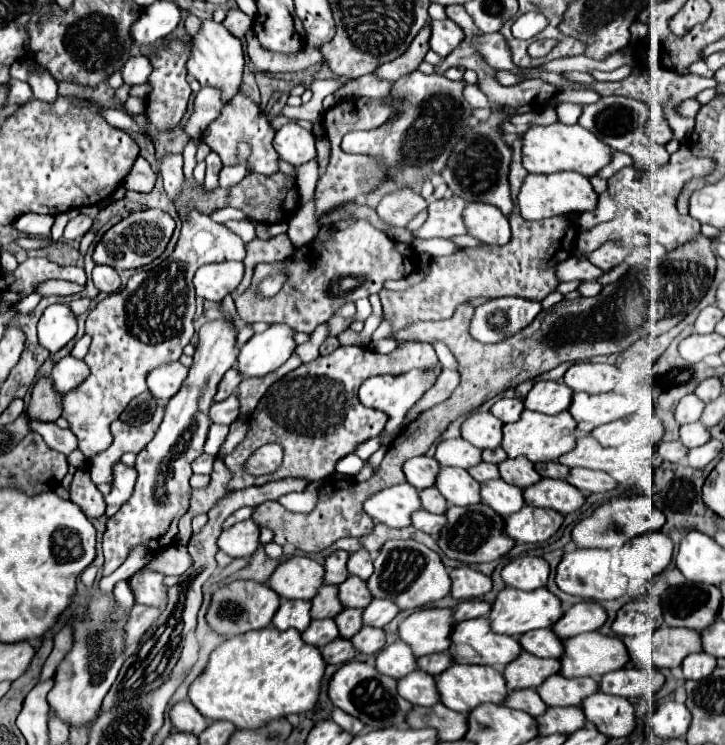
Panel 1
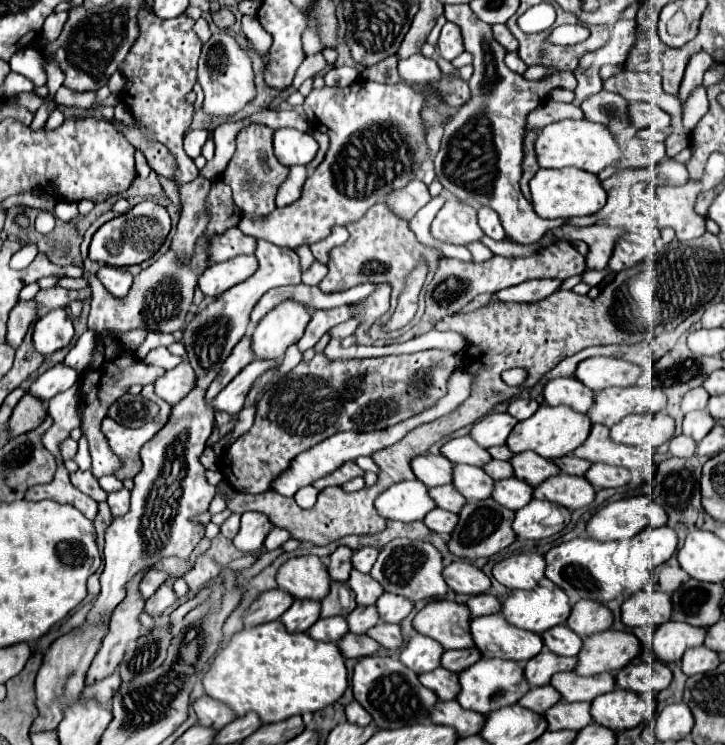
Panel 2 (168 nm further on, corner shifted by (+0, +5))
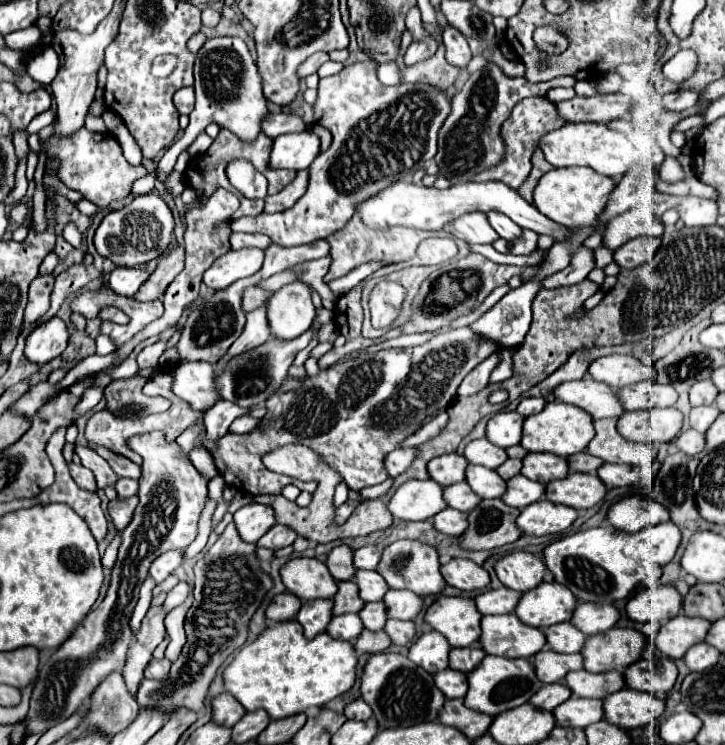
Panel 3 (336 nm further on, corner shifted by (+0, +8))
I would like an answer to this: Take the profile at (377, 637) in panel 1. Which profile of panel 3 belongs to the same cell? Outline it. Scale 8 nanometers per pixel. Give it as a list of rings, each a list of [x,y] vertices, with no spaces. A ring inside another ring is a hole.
[[[388,618],[384,630],[386,630],[386,634],[390,636],[390,640],[392,640],[396,646],[406,646],[406,644],[412,642],[414,636],[416,636],[416,626],[414,626],[414,622],[404,622],[404,620],[394,620],[394,618]]]

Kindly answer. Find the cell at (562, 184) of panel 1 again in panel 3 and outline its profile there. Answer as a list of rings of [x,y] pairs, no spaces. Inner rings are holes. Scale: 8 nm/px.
[[[554,168],[542,176],[534,190],[534,206],[542,210],[548,218],[562,222],[570,228],[594,228],[604,212],[616,182],[612,178],[600,176],[590,168]]]

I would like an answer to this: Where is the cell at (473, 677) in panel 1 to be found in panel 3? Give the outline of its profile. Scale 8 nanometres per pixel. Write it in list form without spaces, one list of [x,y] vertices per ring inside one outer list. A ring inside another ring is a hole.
[[[486,656],[476,670],[468,674],[468,694],[464,698],[464,704],[470,710],[478,710],[490,716],[496,716],[504,710],[516,708],[526,704],[540,688],[542,682],[536,678],[534,664],[526,658],[502,658],[502,656]]]

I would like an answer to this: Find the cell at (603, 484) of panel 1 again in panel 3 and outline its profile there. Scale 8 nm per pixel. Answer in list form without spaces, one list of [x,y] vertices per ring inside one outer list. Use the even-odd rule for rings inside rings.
[[[604,464],[598,470],[598,476],[608,488],[616,488],[616,486],[636,484],[640,478],[640,470],[638,466],[630,466],[630,464]]]

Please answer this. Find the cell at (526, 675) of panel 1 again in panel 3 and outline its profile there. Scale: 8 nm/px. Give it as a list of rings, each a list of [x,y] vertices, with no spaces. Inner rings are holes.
[[[540,650],[534,658],[538,680],[544,684],[560,682],[570,670],[582,668],[582,654],[558,654],[554,650]]]

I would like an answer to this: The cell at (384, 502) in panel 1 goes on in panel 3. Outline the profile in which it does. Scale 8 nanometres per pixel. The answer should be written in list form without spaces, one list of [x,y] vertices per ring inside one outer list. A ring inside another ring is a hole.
[[[408,480],[394,492],[388,508],[398,520],[428,520],[448,508],[442,490],[434,480]]]

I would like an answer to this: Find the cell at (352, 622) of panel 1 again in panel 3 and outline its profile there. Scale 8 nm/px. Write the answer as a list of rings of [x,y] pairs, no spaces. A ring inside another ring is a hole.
[[[368,602],[368,604],[358,612],[358,616],[362,618],[362,622],[364,622],[364,626],[366,626],[368,630],[382,630],[384,624],[386,624],[386,620],[388,620],[384,602]]]

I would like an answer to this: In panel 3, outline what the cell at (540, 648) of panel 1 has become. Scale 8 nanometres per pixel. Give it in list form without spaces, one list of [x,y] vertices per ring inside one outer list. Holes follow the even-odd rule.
[[[562,622],[562,624],[554,624],[546,630],[546,640],[554,652],[572,654],[572,652],[582,650],[582,646],[586,642],[586,634],[582,634],[570,622]]]

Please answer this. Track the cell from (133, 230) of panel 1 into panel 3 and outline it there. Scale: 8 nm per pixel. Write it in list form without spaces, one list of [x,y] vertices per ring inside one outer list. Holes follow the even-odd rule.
[[[146,194],[136,196],[128,206],[110,212],[96,230],[94,246],[100,256],[110,258],[116,266],[132,268],[162,256],[172,242],[172,232],[174,232],[174,218],[166,202],[156,194]]]

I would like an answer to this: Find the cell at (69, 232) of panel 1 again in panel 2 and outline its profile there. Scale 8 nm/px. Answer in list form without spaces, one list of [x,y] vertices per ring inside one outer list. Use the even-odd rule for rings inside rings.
[[[66,201],[56,203],[56,207],[54,207],[54,215],[56,215],[58,219],[66,221],[66,223],[74,223],[74,221],[80,217],[80,213],[78,213],[78,205],[76,205],[76,203],[66,203]]]

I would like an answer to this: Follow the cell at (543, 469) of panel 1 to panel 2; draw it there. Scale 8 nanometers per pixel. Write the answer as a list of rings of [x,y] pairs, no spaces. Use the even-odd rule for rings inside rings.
[[[570,455],[558,457],[558,459],[554,459],[554,463],[560,467],[562,473],[576,475],[576,477],[584,477],[584,473],[590,467],[590,461],[584,461],[584,459],[578,459],[578,457],[570,457]]]

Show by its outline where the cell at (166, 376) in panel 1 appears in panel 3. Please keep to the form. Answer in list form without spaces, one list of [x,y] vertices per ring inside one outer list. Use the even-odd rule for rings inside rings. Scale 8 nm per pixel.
[[[182,362],[174,376],[174,394],[186,400],[194,410],[208,410],[218,402],[214,384],[214,366],[210,362]]]

